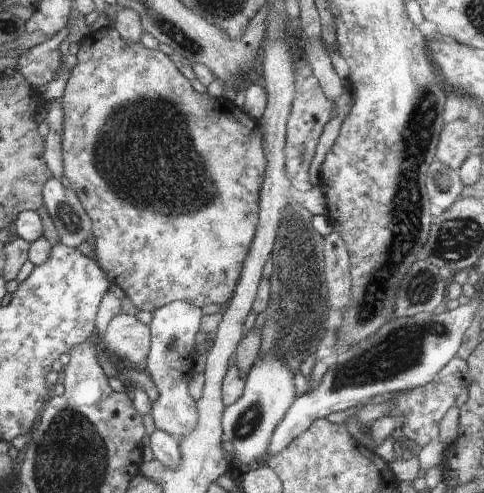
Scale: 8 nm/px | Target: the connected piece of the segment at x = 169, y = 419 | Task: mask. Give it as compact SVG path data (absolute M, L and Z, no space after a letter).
M173 301L152 312L153 319L148 325L151 331L151 344L147 355L146 365L149 376L155 383L159 391L159 398L153 403L151 415L157 429L170 434L176 441L185 436L191 429L196 427L198 414L196 411L196 401L189 394L188 384L195 374L196 345L195 336L201 331L199 322L201 317L201 307L193 306L185 301Z

